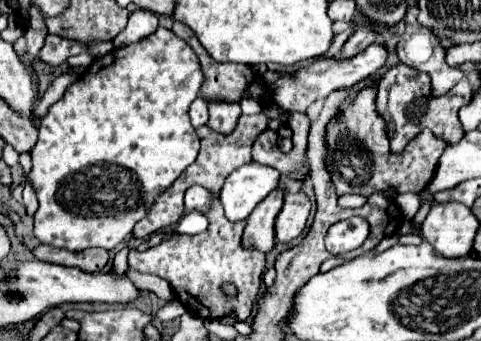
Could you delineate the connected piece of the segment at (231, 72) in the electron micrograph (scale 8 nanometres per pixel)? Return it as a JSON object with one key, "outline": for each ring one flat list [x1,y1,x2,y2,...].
{"outline":[[174,23,172,31,184,39,194,53,200,59,202,71,206,75,206,81,200,89,200,97,206,103,212,101,228,101,228,103,240,103,240,99,250,97,248,89,250,89,250,81,246,77,248,67,246,65,238,65,238,63,220,63,220,61,212,61,212,57,208,57,206,49,200,45,198,37,192,33,192,29,188,29,182,23]]}

